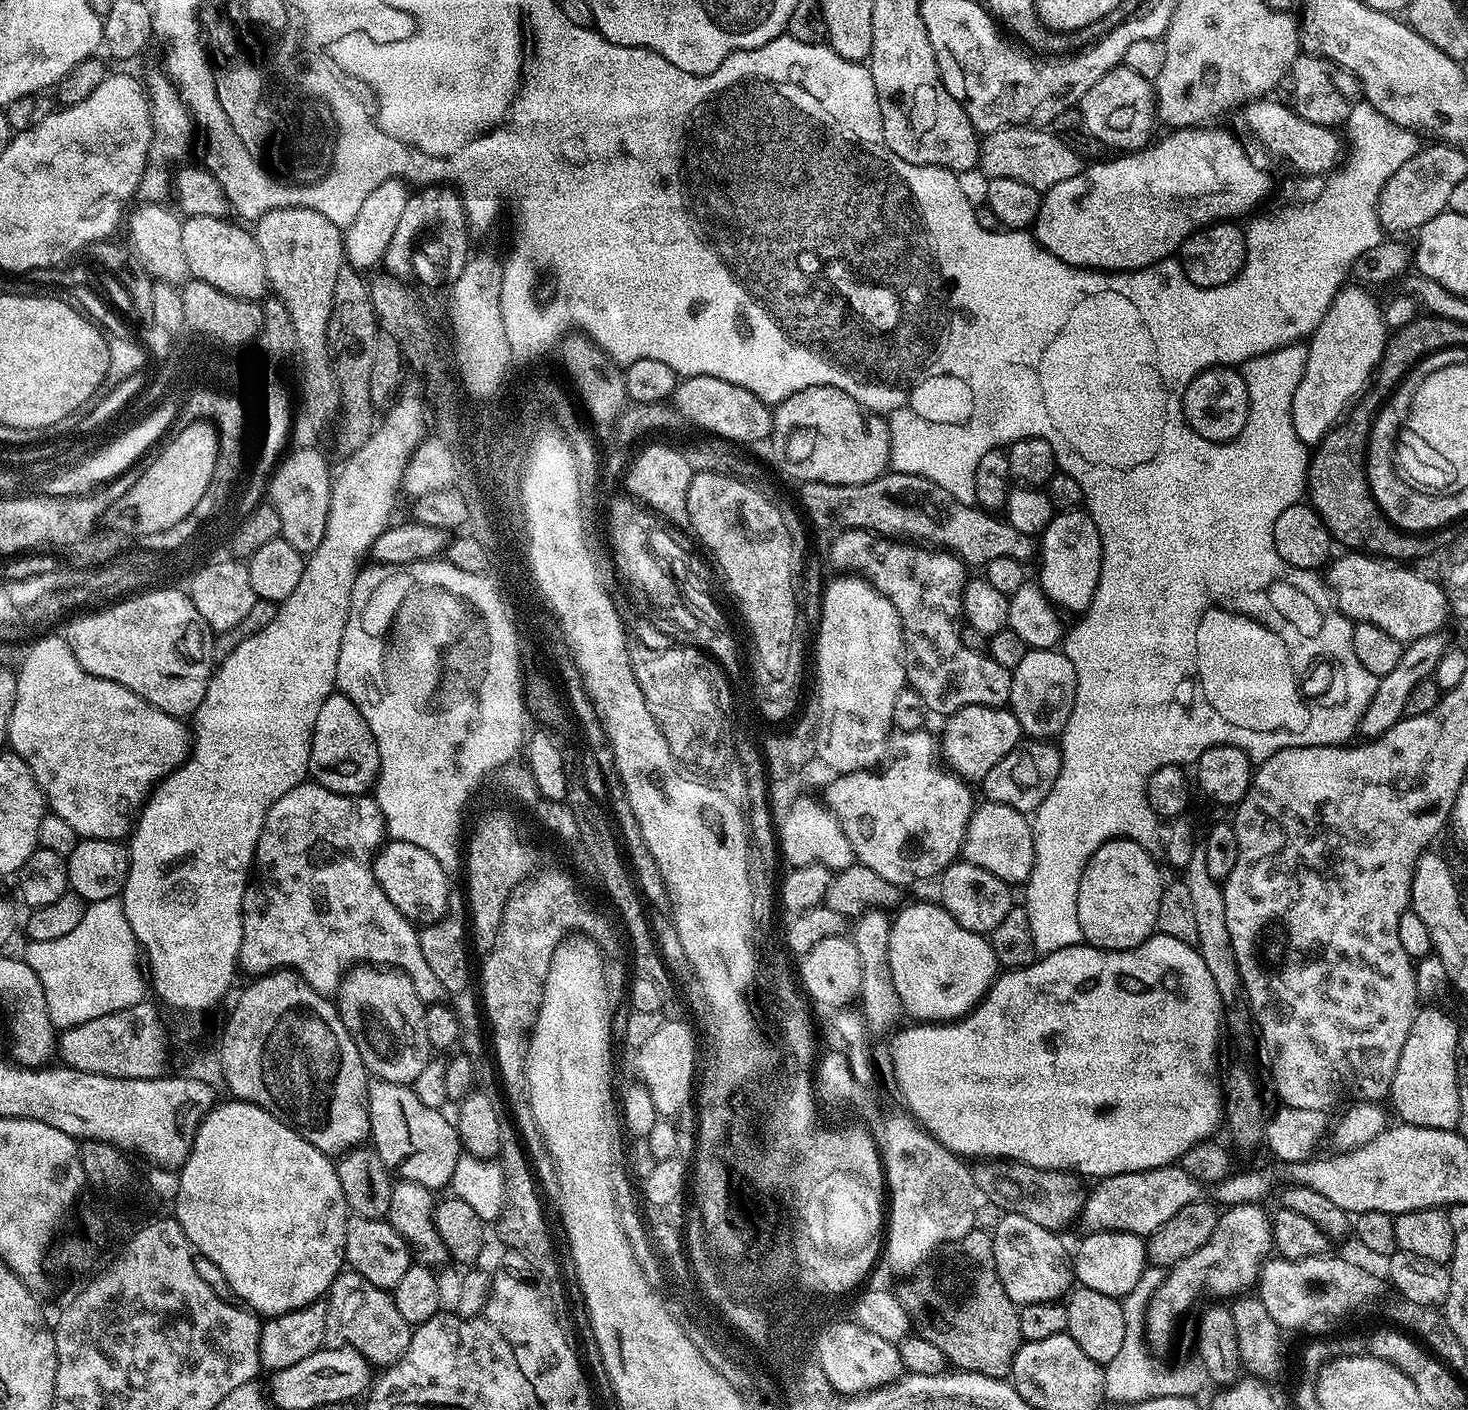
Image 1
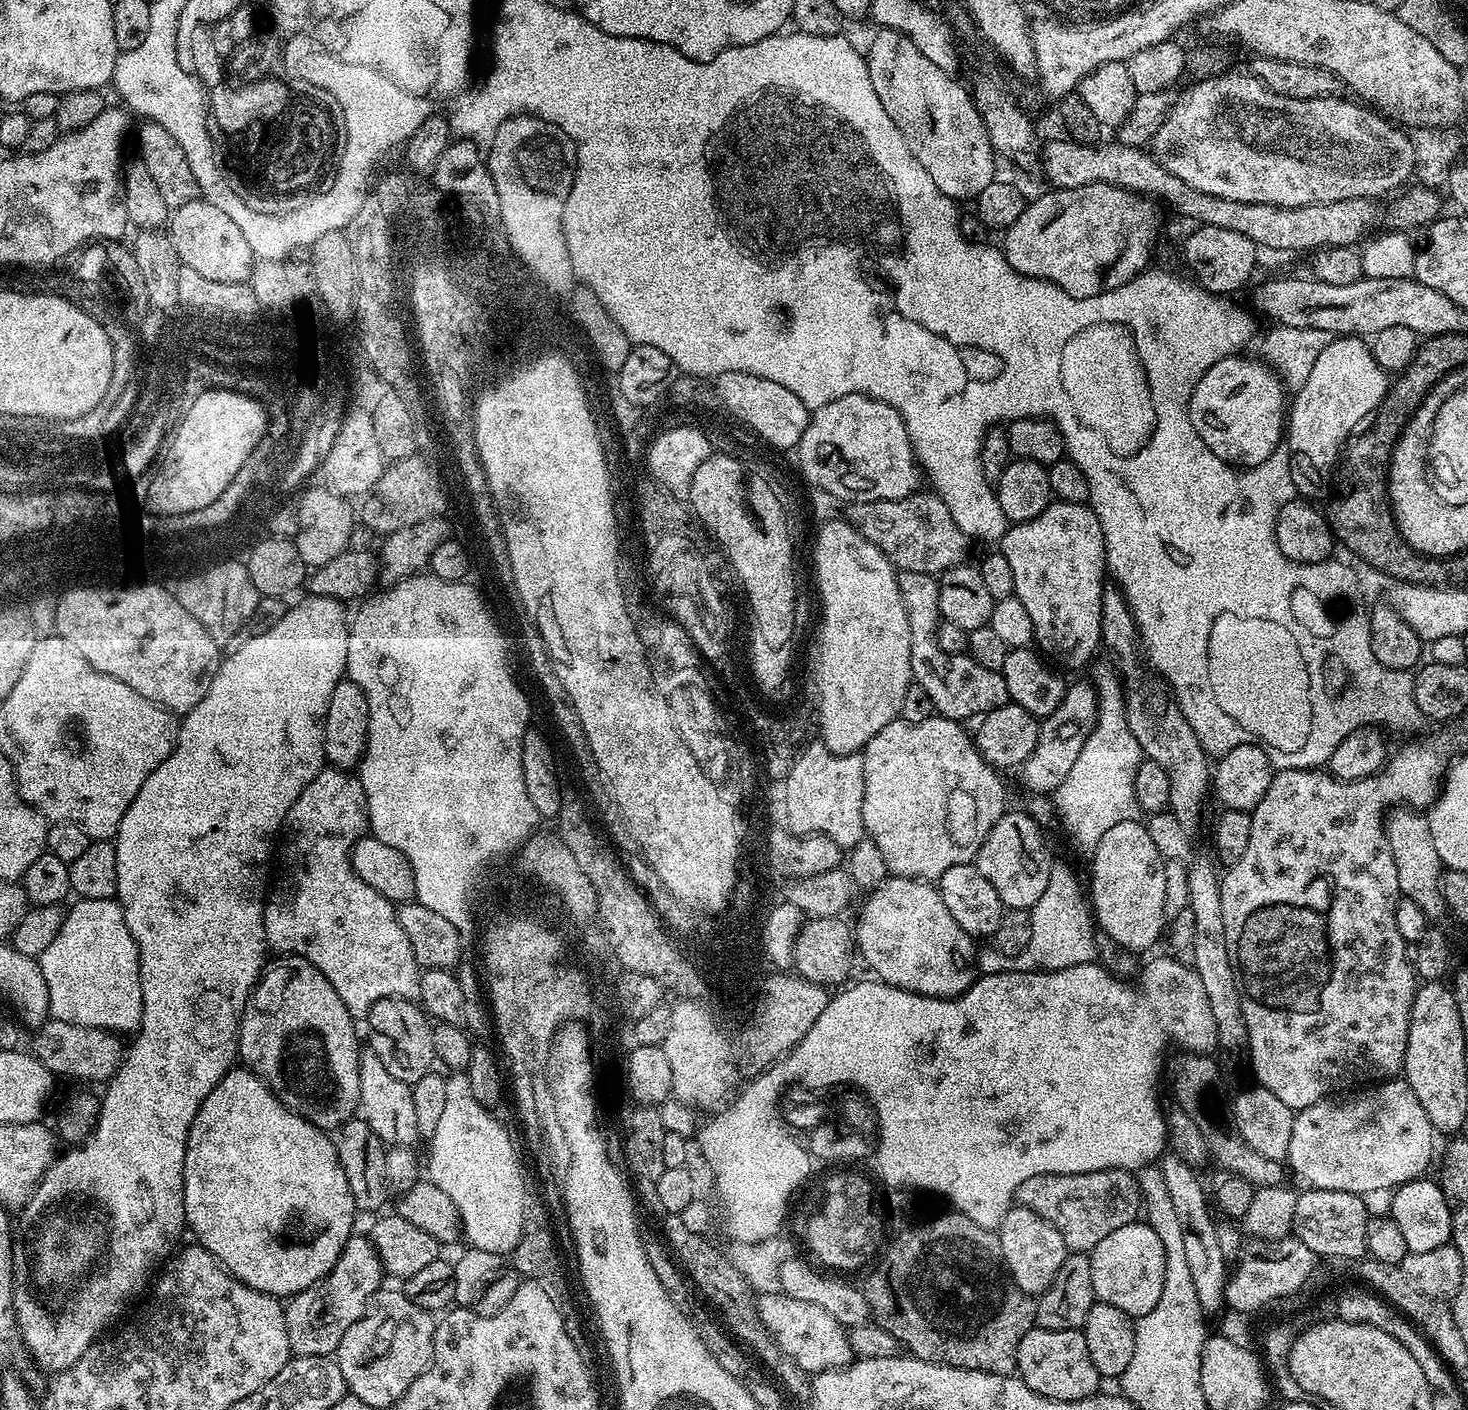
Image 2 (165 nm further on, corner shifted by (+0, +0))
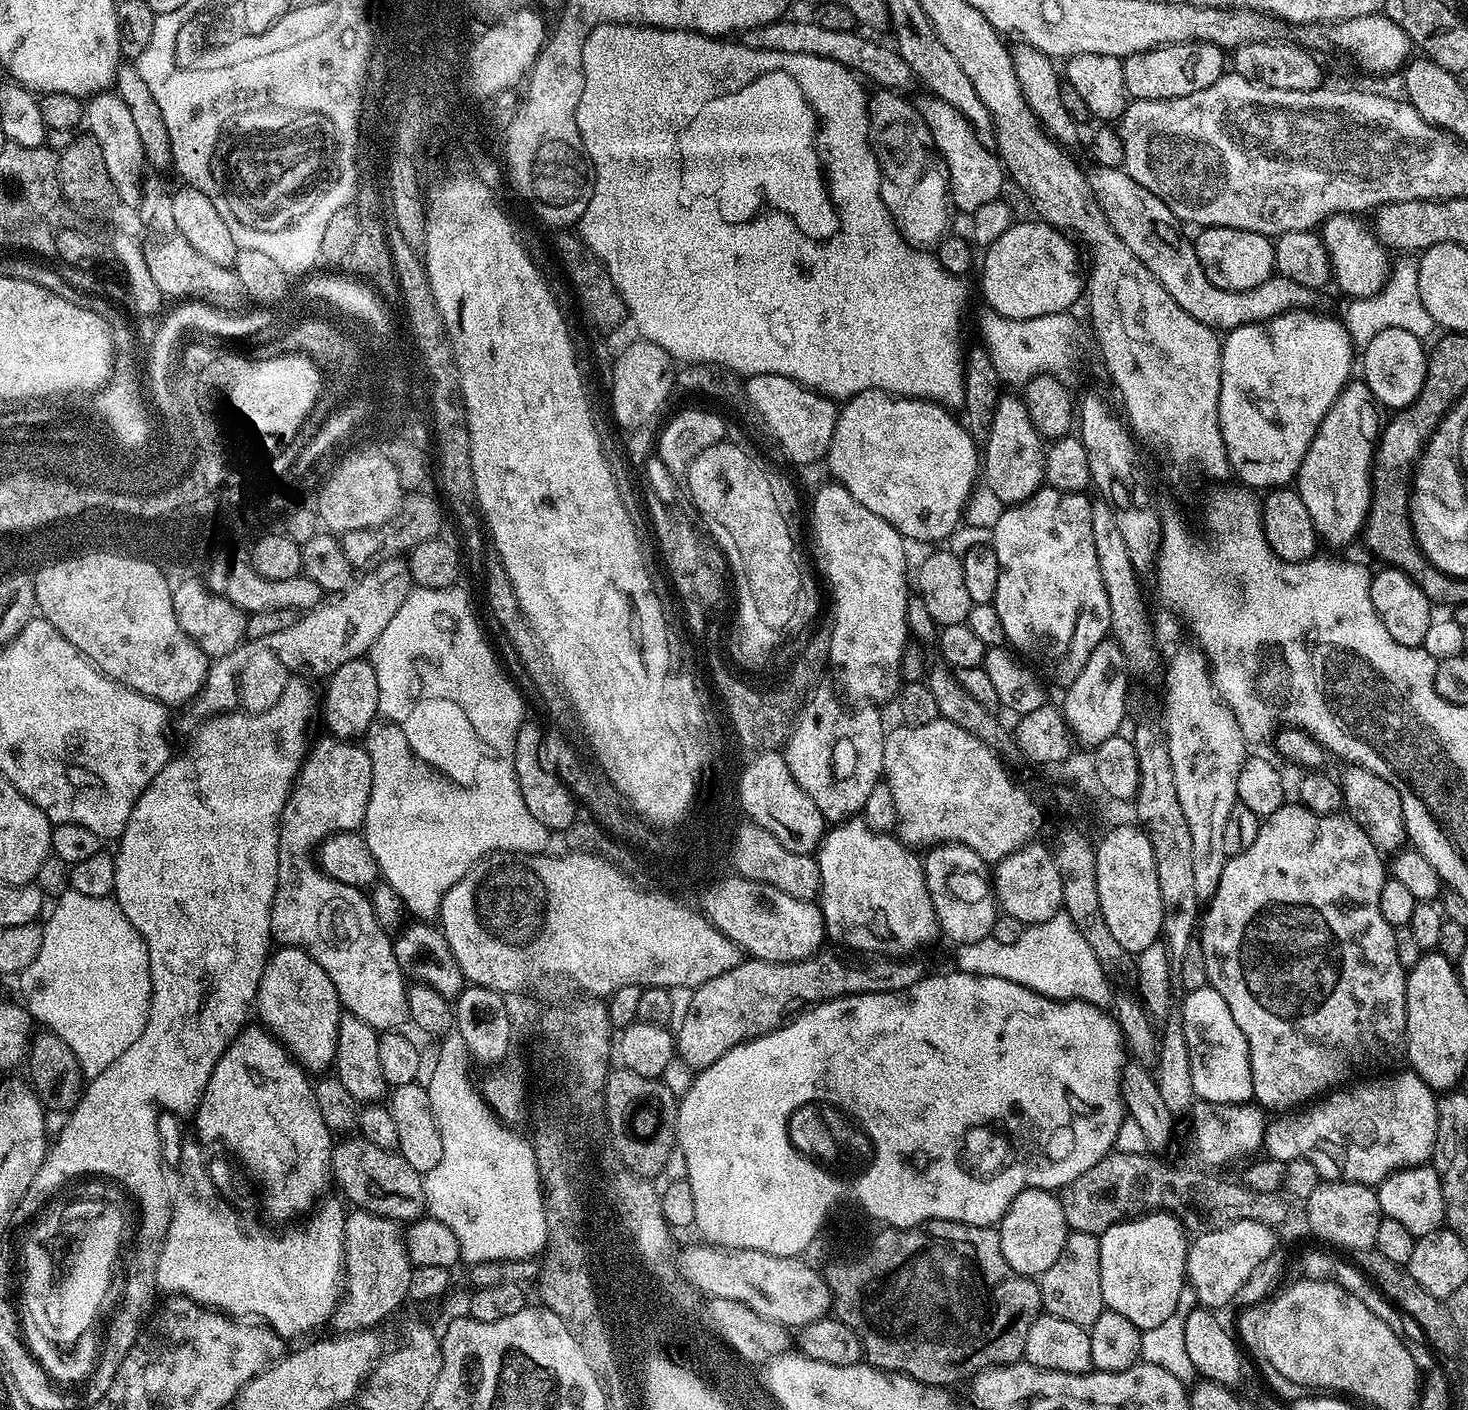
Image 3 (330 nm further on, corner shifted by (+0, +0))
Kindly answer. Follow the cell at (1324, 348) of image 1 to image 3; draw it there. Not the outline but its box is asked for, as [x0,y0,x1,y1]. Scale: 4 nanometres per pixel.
[1294,382,1382,544]

